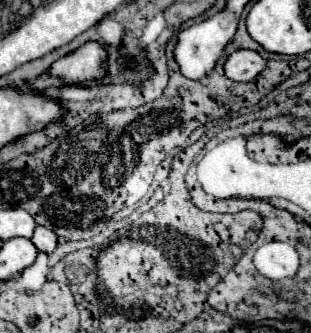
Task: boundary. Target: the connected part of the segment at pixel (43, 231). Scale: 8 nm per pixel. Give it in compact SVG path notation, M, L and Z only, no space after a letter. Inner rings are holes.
M40 225L36 227L36 231L32 235L32 243L36 245L36 249L44 251L44 253L52 253L56 249L56 241L58 241L56 233L46 227L40 227Z

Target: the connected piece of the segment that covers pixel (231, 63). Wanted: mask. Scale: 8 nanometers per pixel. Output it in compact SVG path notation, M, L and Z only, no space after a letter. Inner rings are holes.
M240 49L228 55L224 63L224 75L232 81L246 83L246 81L252 81L264 67L266 67L266 61L256 51Z

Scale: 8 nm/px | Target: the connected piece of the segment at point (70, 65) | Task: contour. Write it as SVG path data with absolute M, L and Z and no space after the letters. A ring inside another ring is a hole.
M88 41L78 51L58 59L50 67L50 73L62 77L66 83L100 79L106 71L106 61L108 61L106 49L96 41Z

